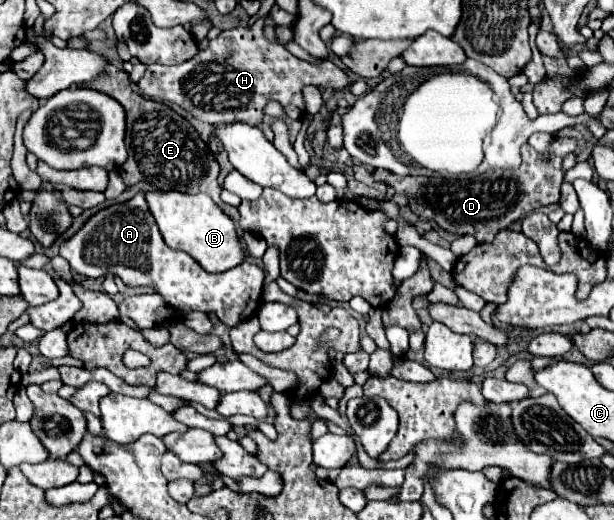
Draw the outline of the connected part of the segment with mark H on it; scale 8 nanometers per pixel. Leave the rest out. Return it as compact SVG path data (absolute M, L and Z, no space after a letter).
M257 19L255 25L221 31L221 35L211 39L205 49L201 49L195 57L181 65L147 65L147 71L137 85L147 99L177 103L193 117L211 125L231 121L261 125L263 109L269 101L279 101L285 107L289 119L301 119L305 115L303 89L307 85L313 85L317 89L341 91L351 85L351 79L347 71L337 67L331 59L323 59L319 63L303 61L293 57L281 45L269 43L263 37L263 25L259 25Z

